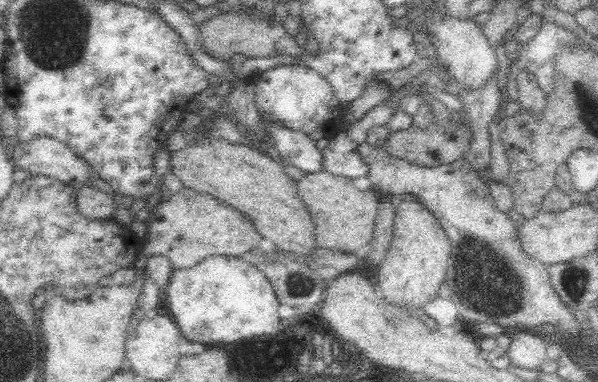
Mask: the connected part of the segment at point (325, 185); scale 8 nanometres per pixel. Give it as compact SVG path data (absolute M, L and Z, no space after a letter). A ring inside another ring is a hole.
M327 170L305 173L295 181L295 188L297 197L305 205L314 224L311 239L315 246L356 256L365 251L365 246L374 232L377 212L376 190L371 187L366 191L359 191L353 185L352 179L335 176Z

